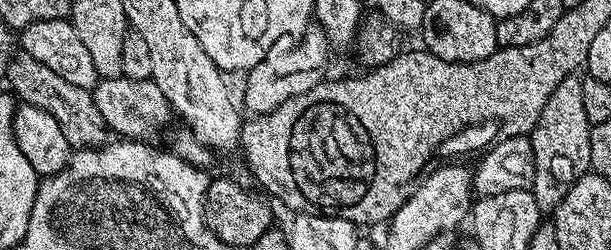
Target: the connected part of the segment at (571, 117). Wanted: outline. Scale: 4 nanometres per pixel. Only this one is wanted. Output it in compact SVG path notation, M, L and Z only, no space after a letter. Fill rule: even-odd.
M572 75L557 83L553 95L549 95L536 121L535 128L529 134L536 171L533 192L537 203L547 211L554 210L562 200L564 190L561 187L571 186L591 169L592 122L585 115L583 81L577 78L578 76Z

